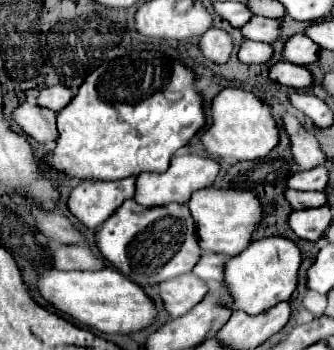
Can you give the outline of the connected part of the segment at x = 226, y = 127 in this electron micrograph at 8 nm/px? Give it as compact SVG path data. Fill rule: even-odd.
M235 87L223 89L211 105L211 119L213 121L209 129L201 135L201 143L209 153L209 157L213 159L233 159L233 161L261 159L275 147L275 143L279 143L279 129L271 113L271 107L251 91Z

